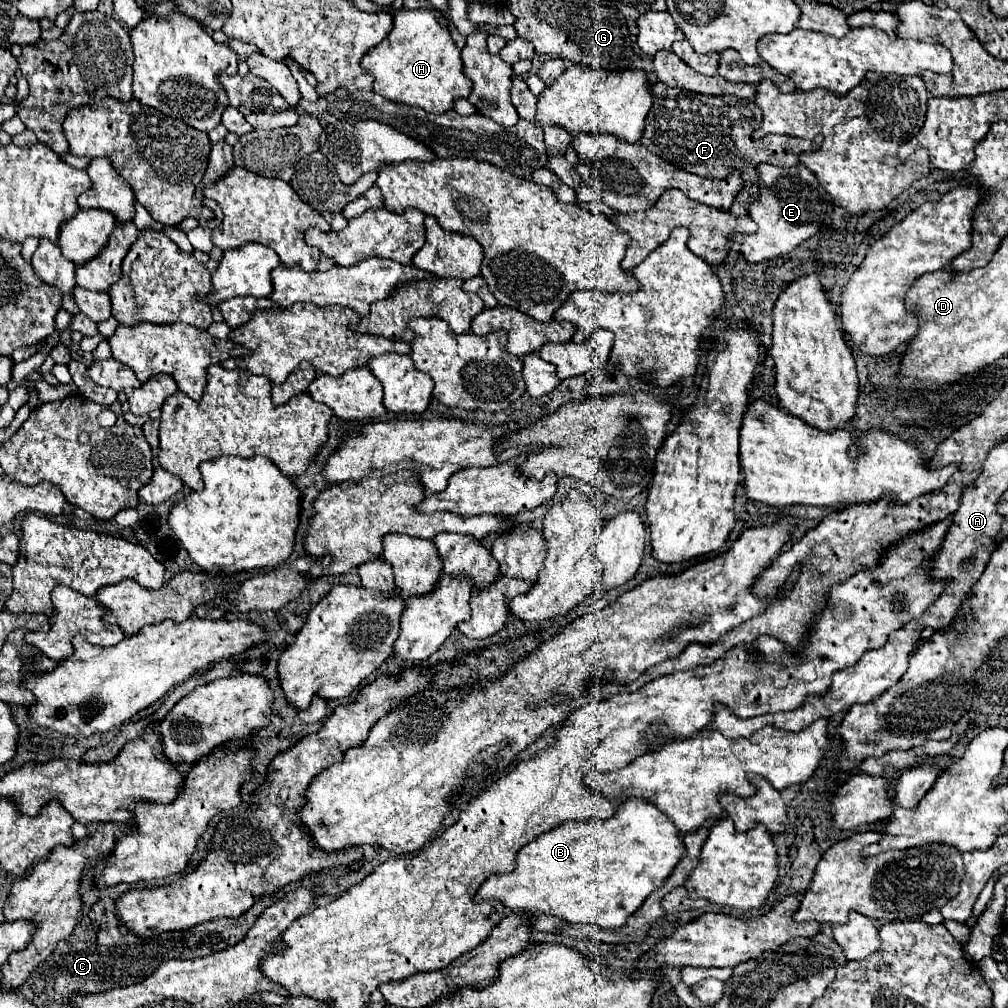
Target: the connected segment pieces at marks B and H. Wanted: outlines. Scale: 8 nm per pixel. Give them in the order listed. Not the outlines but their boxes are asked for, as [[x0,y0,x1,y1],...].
[[476,797,686,929],[360,7,472,113]]

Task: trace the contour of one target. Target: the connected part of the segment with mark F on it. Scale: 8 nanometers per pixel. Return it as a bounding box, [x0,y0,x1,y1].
[640,83,764,203]

